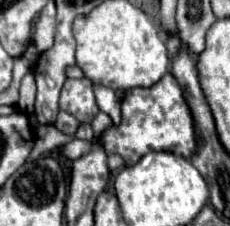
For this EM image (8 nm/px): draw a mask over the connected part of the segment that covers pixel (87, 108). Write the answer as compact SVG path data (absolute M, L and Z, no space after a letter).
M68 78L60 94L60 108L70 112L80 122L92 122L96 112L100 112L94 98L92 82L88 78Z

